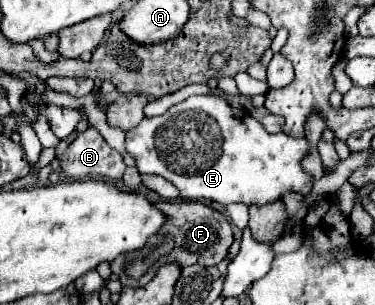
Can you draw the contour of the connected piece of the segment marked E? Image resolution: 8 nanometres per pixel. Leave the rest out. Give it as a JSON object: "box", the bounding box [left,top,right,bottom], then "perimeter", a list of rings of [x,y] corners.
{"box":[126,94,314,206],"perimeter":[[[206,94],[206,96],[192,96],[192,98],[172,106],[162,116],[144,118],[136,128],[126,132],[126,150],[134,156],[136,168],[138,168],[140,174],[160,174],[160,176],[164,176],[168,182],[172,182],[178,188],[180,198],[184,198],[184,200],[212,200],[212,202],[218,202],[218,204],[224,204],[224,206],[230,204],[230,202],[242,202],[246,206],[266,206],[266,204],[274,204],[276,200],[282,200],[286,192],[298,192],[304,198],[308,198],[310,192],[312,192],[312,182],[314,182],[314,176],[302,168],[302,158],[306,158],[308,148],[310,148],[310,144],[308,144],[306,138],[292,138],[292,136],[288,136],[284,132],[268,134],[262,128],[262,124],[258,120],[254,120],[246,110],[236,110],[236,108],[228,106],[226,100],[222,100],[218,96],[210,96],[210,94]]]}

